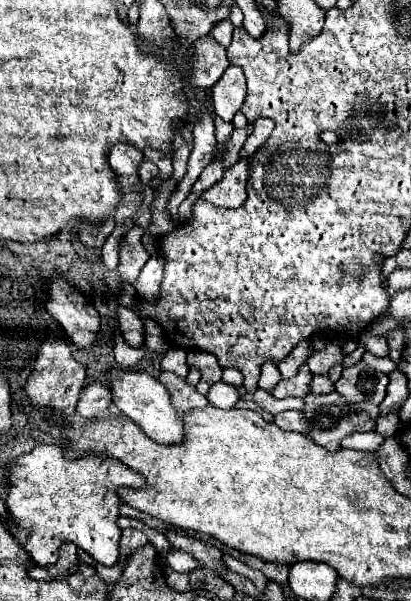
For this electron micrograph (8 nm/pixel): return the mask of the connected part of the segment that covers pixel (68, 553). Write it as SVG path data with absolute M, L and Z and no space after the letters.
M61 545L61 553L59 553L59 561L55 565L47 565L47 567L41 567L41 565L35 565L29 569L29 575L33 579L55 579L55 577L61 577L61 575L73 575L79 567L79 555L77 555L77 547L75 545Z

